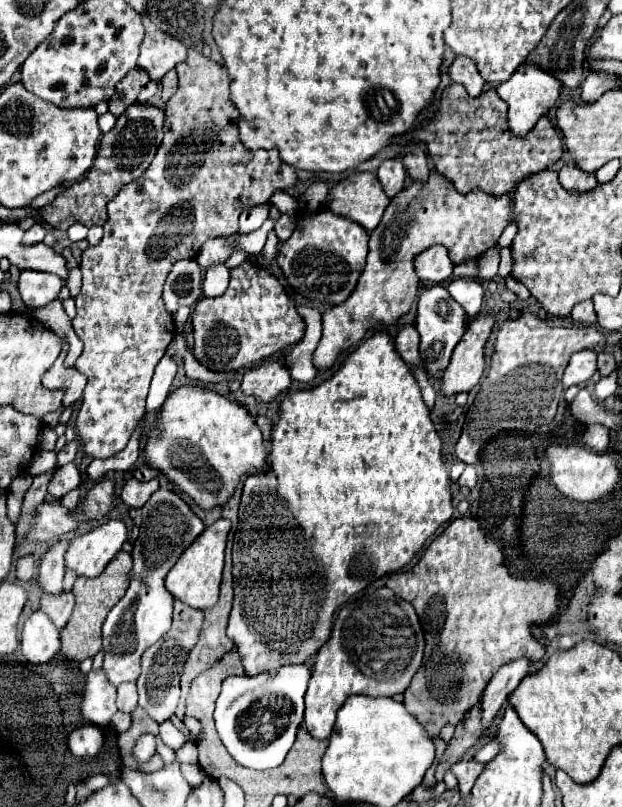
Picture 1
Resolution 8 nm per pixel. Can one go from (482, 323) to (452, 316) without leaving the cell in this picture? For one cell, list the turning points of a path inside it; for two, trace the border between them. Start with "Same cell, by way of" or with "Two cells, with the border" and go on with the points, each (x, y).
Two cells, with the border (440, 377), (444, 374), (446, 367), (449, 366), (453, 350), (466, 332), (470, 319)

